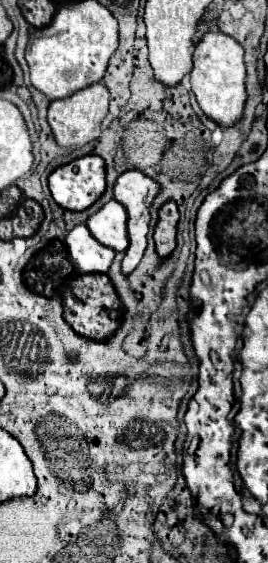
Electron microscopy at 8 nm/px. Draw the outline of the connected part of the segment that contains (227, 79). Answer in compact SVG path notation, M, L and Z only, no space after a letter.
M208 31L194 51L194 69L190 73L192 93L198 99L200 109L208 119L222 127L232 127L242 121L244 105L248 99L246 93L246 65L244 49L236 39L222 35L220 31Z

